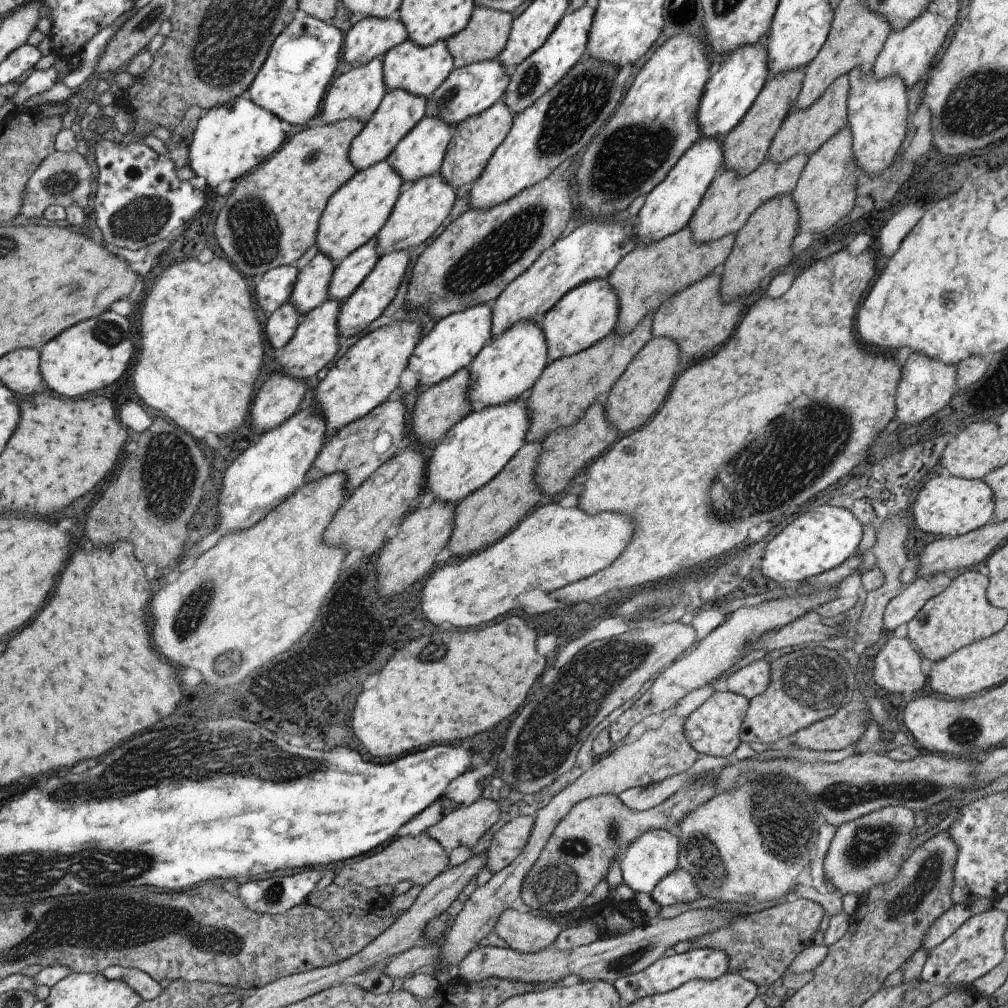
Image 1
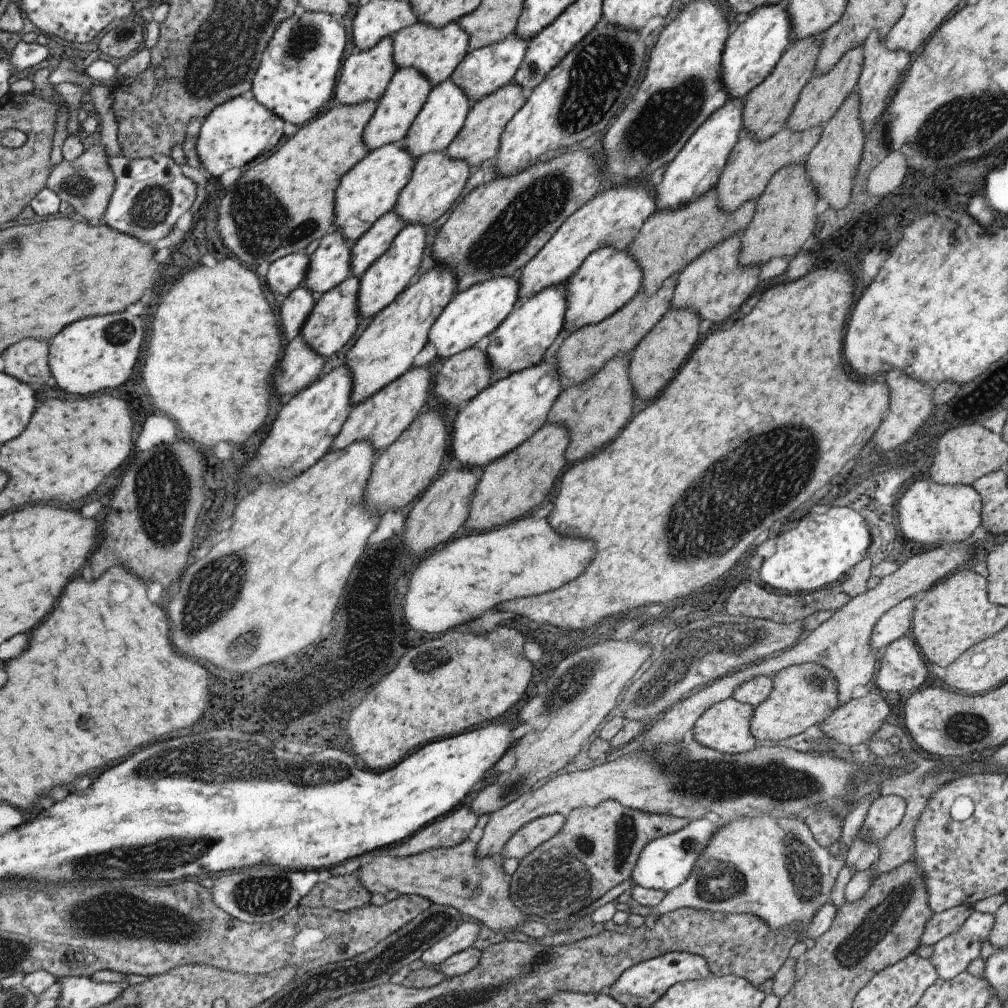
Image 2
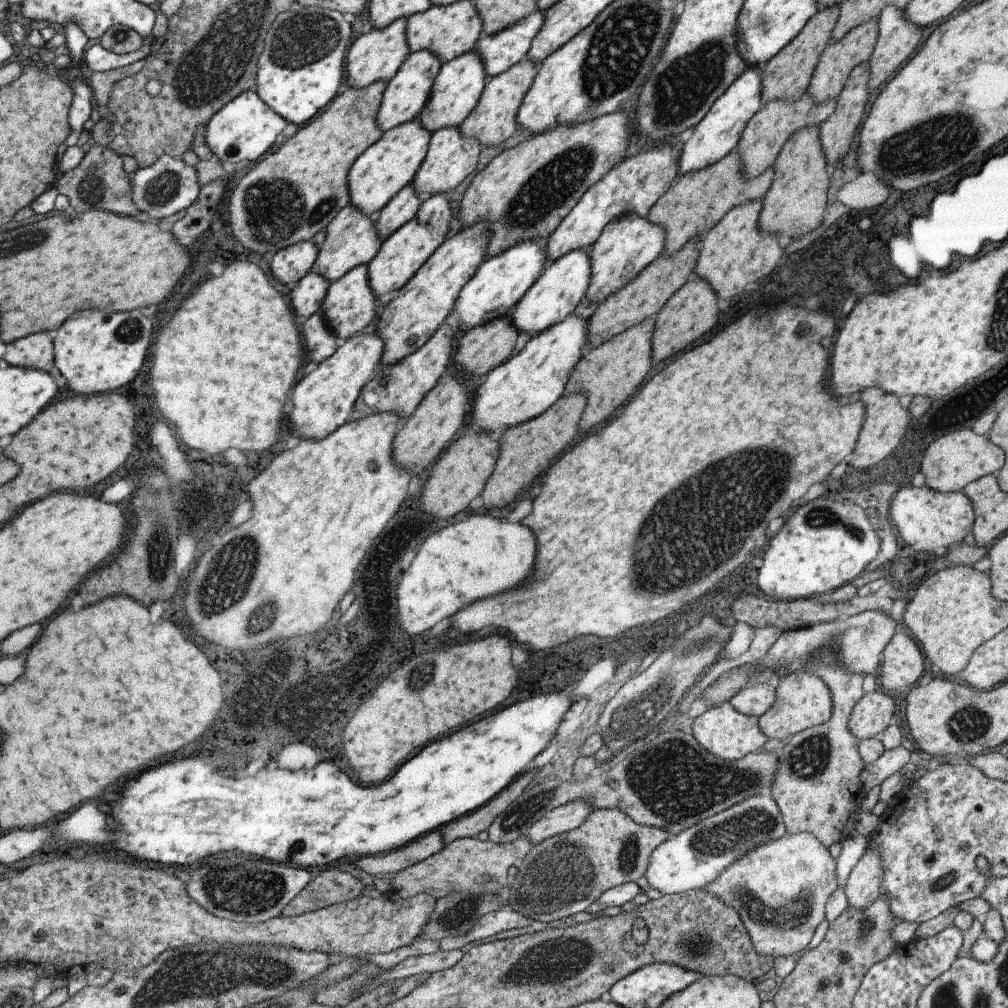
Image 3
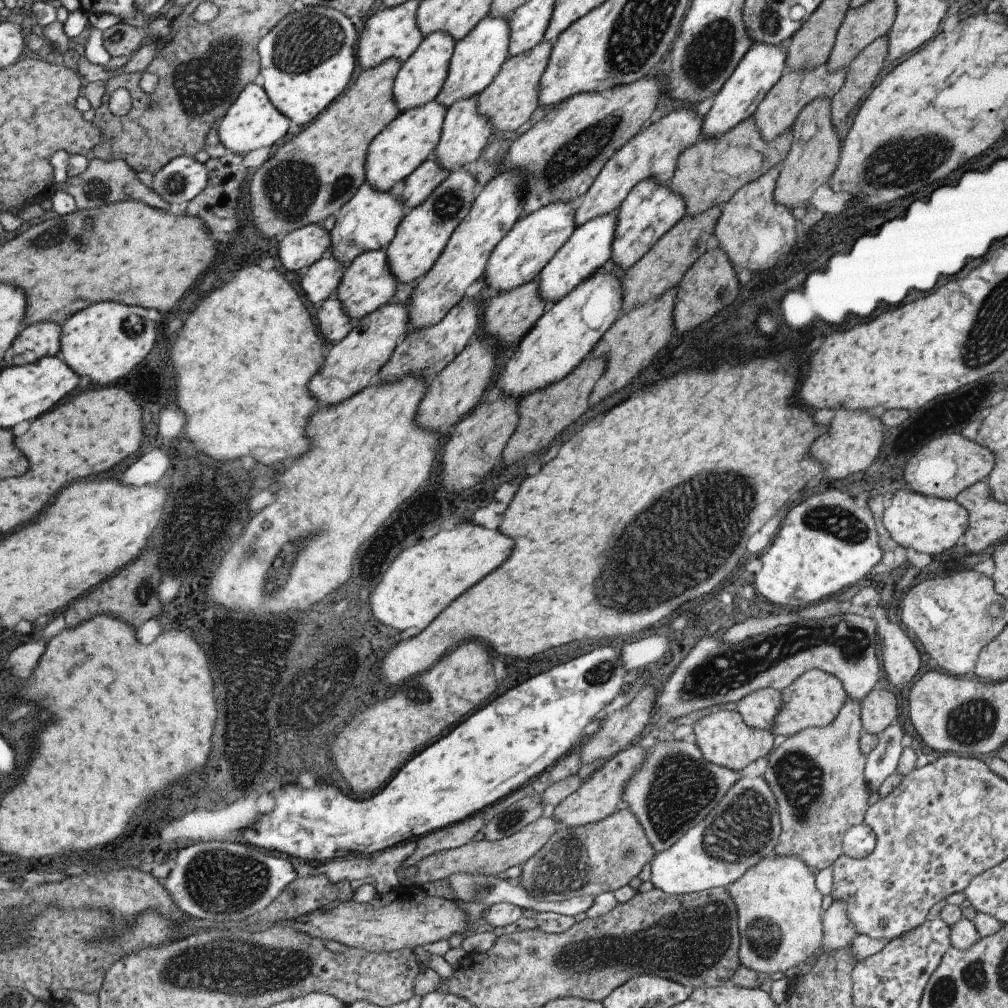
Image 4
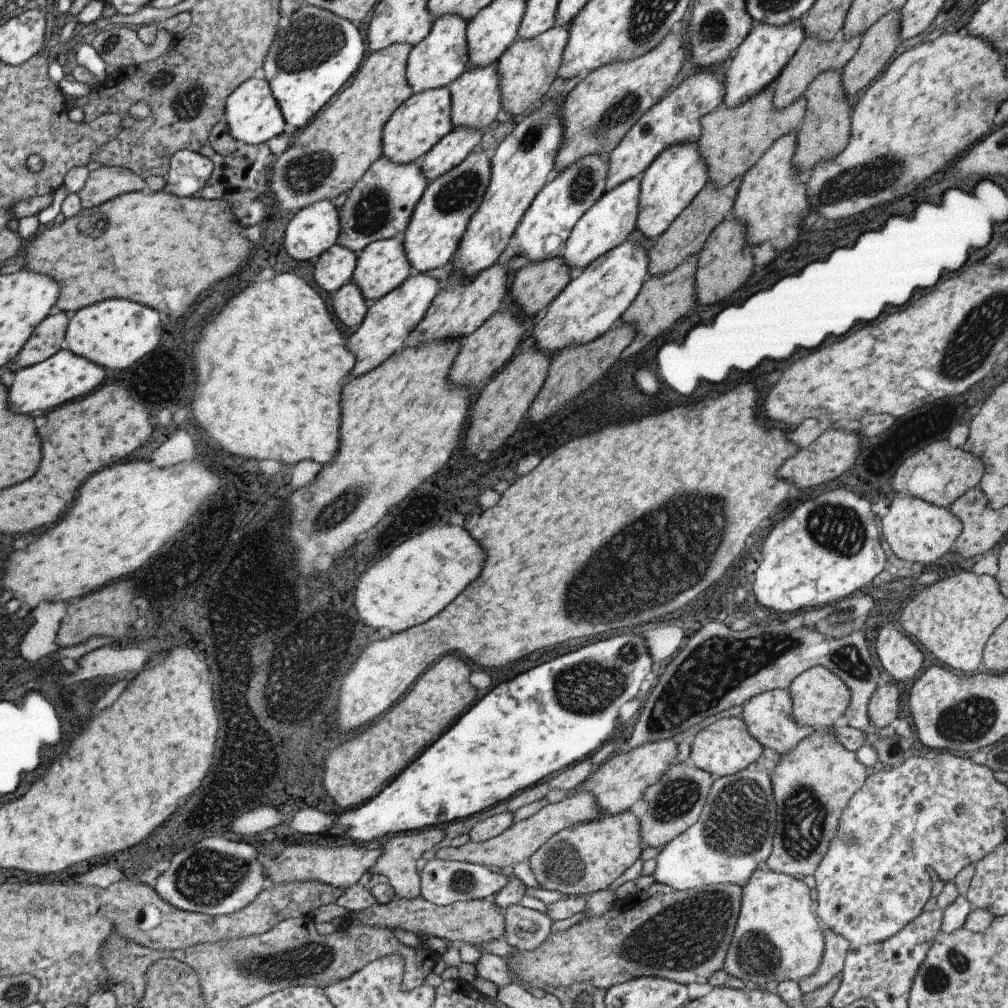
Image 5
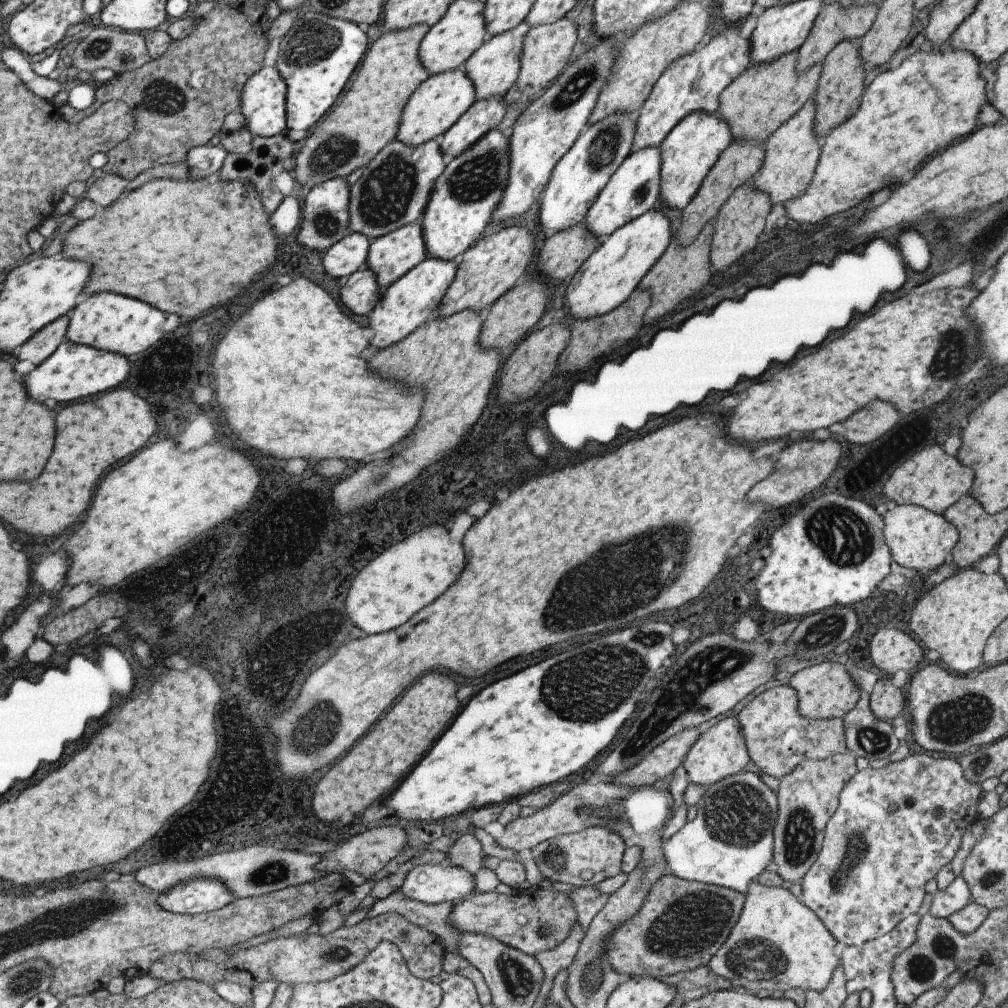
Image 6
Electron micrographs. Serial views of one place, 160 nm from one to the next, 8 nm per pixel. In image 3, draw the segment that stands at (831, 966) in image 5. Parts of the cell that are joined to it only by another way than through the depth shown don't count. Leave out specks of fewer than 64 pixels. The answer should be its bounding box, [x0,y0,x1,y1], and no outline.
[844,847,883,909]

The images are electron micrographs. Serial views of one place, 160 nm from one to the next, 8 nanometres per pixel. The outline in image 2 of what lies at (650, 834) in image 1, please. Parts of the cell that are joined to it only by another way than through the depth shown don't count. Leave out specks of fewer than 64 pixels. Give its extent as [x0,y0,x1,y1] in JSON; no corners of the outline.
[630,818,727,892]

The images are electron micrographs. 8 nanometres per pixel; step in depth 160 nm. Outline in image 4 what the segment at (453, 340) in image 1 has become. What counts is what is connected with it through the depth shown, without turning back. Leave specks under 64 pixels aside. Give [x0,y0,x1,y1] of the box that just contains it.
[480,198,579,292]

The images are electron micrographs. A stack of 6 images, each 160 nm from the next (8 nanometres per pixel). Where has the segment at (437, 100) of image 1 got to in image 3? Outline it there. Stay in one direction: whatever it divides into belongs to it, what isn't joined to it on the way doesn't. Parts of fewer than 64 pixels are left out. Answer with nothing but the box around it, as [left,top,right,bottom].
[473,11,544,78]

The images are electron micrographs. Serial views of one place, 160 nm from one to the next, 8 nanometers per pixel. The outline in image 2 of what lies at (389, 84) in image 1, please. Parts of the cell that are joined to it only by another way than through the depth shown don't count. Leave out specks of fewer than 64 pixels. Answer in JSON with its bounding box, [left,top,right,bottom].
[390,22,468,86]

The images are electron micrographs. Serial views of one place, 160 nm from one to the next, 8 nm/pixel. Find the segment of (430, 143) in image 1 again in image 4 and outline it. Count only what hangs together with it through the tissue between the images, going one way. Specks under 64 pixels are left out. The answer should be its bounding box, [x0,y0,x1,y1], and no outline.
[435,15,508,110]

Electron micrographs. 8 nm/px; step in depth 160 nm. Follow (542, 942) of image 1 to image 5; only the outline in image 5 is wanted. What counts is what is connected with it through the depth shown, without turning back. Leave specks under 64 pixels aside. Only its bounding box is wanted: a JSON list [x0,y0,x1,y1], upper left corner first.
[434,801,573,868]

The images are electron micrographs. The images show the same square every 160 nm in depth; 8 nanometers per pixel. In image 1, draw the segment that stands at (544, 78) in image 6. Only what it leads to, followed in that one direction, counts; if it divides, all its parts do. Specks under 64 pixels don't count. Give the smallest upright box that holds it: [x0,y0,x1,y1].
[438,100,513,190]

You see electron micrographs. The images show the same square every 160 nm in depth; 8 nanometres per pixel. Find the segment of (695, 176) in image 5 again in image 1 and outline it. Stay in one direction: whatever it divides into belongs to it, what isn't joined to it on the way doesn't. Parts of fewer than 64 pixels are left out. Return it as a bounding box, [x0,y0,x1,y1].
[537,279,617,362]

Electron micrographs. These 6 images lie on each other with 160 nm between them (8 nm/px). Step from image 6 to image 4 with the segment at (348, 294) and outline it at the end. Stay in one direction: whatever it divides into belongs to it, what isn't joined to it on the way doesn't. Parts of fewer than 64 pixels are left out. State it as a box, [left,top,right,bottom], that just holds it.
[315,291,353,342]

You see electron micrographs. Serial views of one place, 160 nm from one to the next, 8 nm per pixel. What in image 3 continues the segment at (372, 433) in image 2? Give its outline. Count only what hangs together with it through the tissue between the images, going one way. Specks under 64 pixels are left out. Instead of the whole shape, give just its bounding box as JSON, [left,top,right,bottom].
[348,330,458,421]

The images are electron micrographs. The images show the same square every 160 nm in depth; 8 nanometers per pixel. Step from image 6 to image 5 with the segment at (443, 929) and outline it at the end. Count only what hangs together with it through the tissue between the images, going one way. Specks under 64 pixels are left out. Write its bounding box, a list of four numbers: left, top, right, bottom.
[367,826,445,899]

